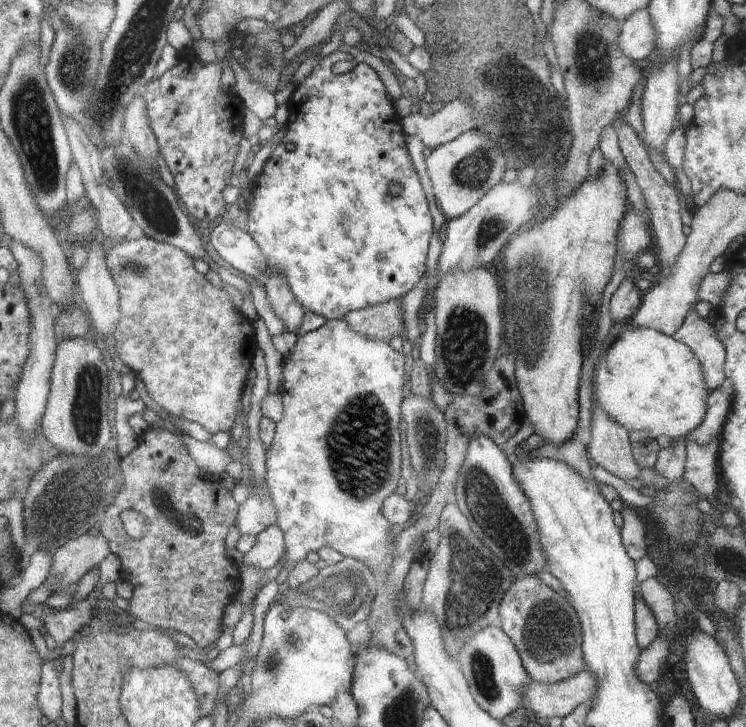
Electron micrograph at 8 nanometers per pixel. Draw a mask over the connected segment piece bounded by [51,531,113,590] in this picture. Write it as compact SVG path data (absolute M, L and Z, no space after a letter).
M93 531L68 542L66 546L55 551L54 563L51 574L63 576L62 581L56 584L57 590L66 590L68 586L80 582L92 568L104 562L113 550L111 542L100 534Z

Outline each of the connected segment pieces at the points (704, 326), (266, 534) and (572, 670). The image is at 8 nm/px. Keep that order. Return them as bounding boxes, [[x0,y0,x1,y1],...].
[[674,306,727,392],[242,524,287,569],[497,576,586,684]]

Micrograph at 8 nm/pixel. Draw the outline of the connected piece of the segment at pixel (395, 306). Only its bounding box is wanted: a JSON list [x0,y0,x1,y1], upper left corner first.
[343,300,405,343]

